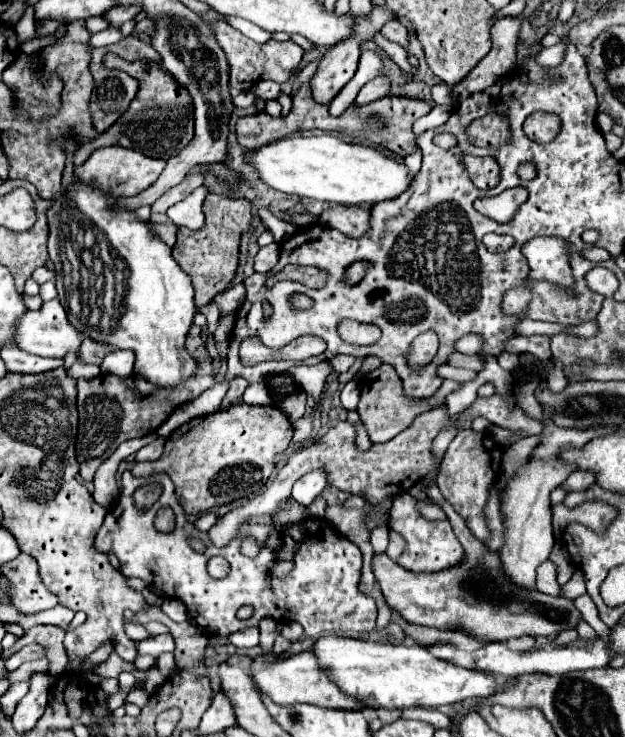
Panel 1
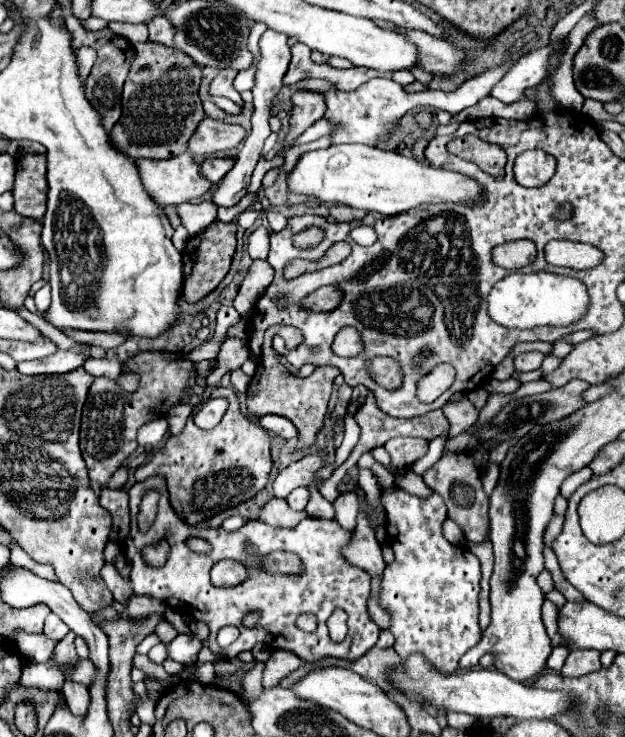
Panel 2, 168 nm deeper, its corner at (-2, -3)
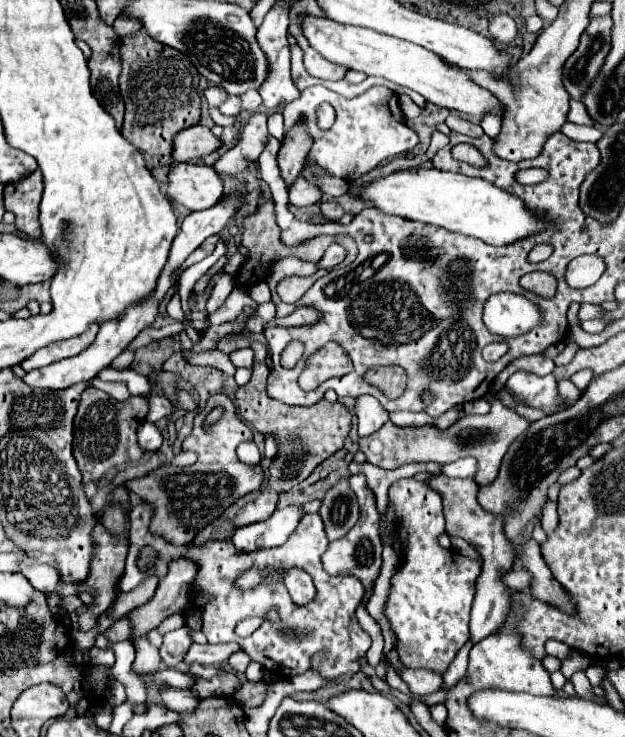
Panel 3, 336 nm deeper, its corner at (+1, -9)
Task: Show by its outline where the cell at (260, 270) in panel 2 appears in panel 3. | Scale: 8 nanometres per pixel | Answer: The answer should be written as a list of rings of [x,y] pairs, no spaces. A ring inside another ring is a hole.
[[[263,281],[263,283],[257,283],[257,287],[253,285],[253,287],[249,287],[247,289],[247,295],[253,299],[253,301],[257,301],[257,303],[267,303],[267,301],[271,301],[271,291],[269,291],[269,285]]]

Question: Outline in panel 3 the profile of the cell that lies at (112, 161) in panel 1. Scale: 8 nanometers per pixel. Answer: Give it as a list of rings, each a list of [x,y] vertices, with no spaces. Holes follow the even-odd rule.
[[[179,163],[169,173],[167,197],[189,211],[201,211],[217,205],[225,197],[225,185],[213,167]]]

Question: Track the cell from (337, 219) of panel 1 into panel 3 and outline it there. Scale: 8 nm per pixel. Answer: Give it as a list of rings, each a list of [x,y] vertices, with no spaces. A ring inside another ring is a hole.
[[[325,201],[325,203],[321,203],[321,213],[327,217],[327,219],[331,219],[331,221],[337,221],[337,219],[341,219],[343,217],[343,207],[341,205],[337,205],[335,201]]]

